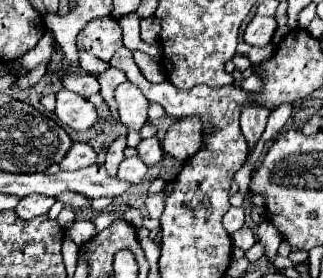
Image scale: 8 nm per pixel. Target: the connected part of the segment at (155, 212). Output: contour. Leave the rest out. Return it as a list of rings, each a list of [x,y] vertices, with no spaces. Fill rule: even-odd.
[[[161,189],[159,193],[147,197],[145,207],[147,207],[151,219],[159,219],[159,217],[161,217],[161,213],[163,213],[163,209],[165,209],[165,197],[167,197],[167,195],[169,195],[169,193],[167,193],[165,189]]]

